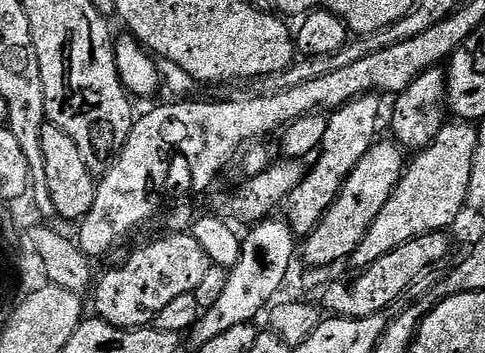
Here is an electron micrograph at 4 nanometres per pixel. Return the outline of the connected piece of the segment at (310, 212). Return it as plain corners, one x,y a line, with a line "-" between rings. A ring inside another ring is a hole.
374,94
364,95
327,119
323,145
314,156
315,164
304,174
301,185
297,185
297,189
293,189
293,193
289,193
285,200
285,222
296,236
307,237
315,230
346,186
347,179
380,138
379,103
375,99
379,100

